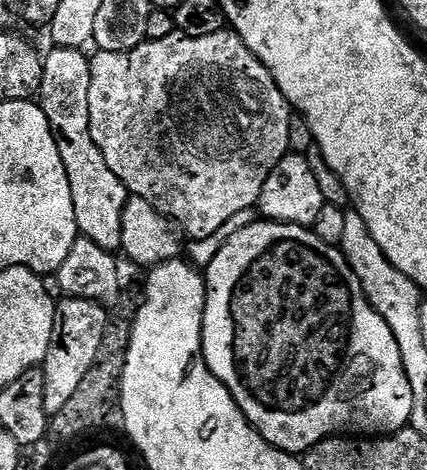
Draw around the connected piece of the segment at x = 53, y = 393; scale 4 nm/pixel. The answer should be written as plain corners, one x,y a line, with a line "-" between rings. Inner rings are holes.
65,297
57,303
55,325
51,329
51,345
43,364
47,377
47,386
43,388
43,405
51,417
58,415
63,405
71,401
71,396
79,390
83,377
87,377
87,369
91,369
95,353
99,353
103,329
107,329
108,320
109,311
95,301

